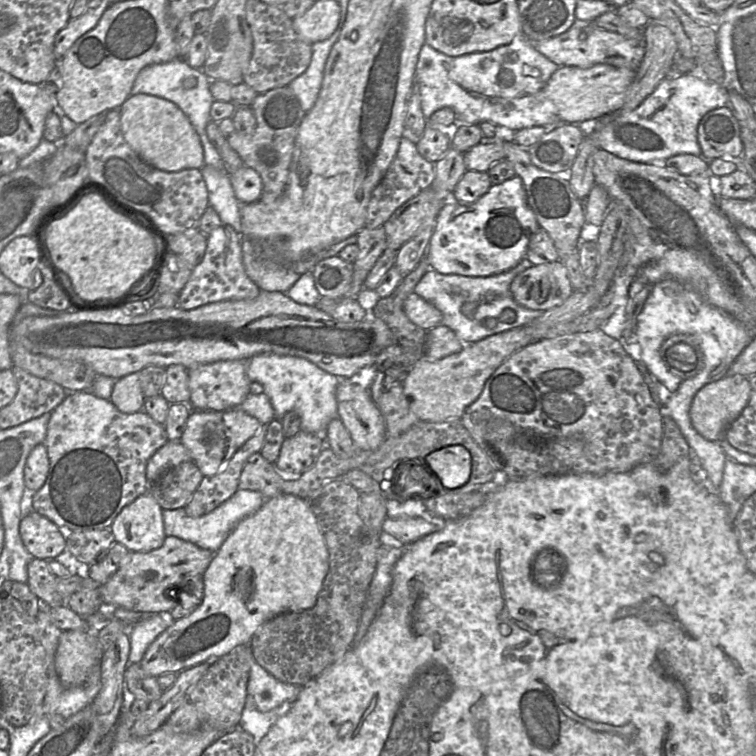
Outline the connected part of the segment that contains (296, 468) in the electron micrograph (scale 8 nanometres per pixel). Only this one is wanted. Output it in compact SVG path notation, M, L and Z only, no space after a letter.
M299 431L295 436L284 439L275 468L285 480L296 480L313 466L324 446L325 440L322 436Z

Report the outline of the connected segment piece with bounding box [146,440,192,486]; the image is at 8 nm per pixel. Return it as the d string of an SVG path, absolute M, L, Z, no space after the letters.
M168 440L147 461L146 479L149 486L158 481L168 470L186 461L192 459L181 441Z

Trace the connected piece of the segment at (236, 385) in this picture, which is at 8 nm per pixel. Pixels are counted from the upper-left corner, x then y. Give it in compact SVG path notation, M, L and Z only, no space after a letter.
M224 360L188 369L192 410L225 411L239 406L250 394L250 380L246 374L247 360Z

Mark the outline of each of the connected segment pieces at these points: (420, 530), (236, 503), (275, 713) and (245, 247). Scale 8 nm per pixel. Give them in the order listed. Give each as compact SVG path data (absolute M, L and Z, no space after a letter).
M386 518L381 532L393 535L400 543L413 543L441 528L443 524L428 522L422 518Z
M238 489L228 500L201 517L189 517L184 508L163 510L164 532L216 553L229 534L244 518L256 513L266 498L258 491Z
M247 695L239 726L251 734L257 743L267 734L279 717L287 714L291 705L291 702L284 701L280 706L270 711L261 712L257 709L254 698Z
M242 237L242 257L248 277L261 291L286 293L300 277L294 269L297 262L282 262L279 259L274 259L265 253L261 245L250 238Z

